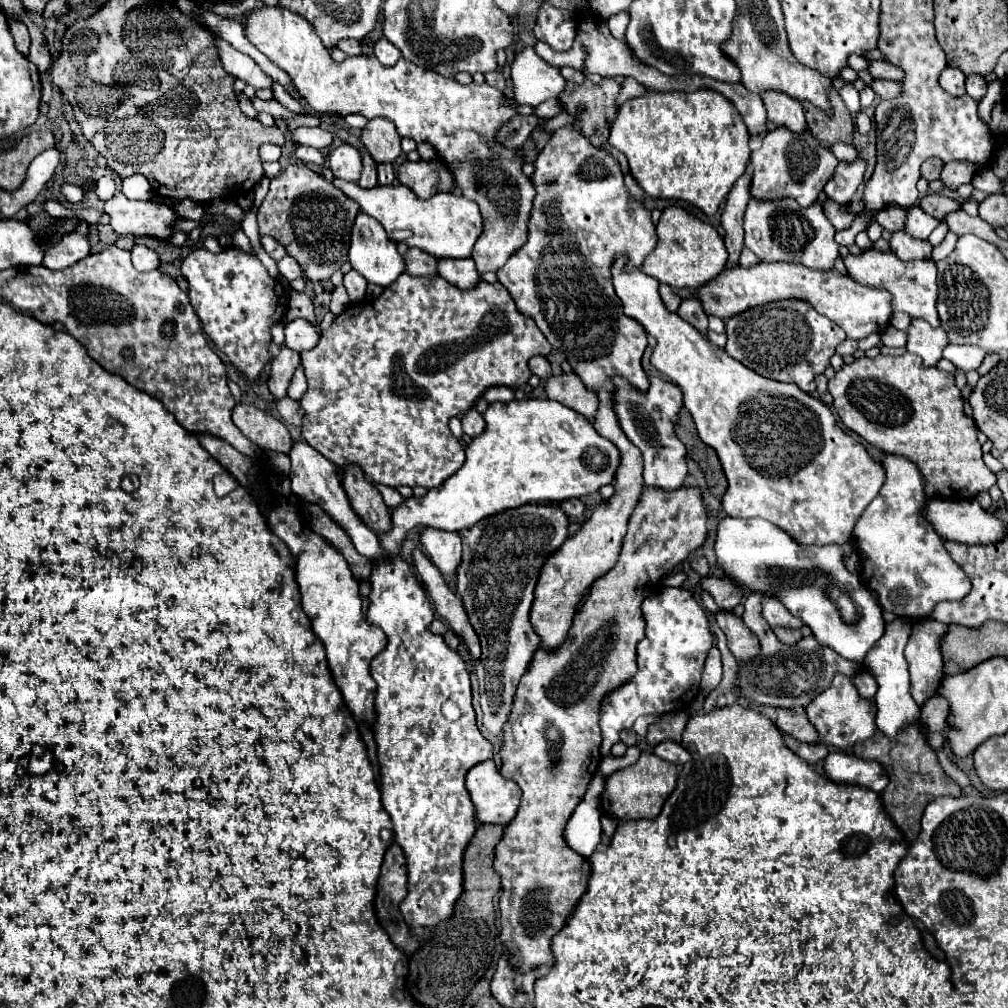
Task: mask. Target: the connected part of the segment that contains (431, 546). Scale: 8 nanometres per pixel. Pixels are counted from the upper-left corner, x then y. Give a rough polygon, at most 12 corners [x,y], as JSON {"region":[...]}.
{"region":[[424,527],[420,545],[444,575],[462,557],[456,531]]}

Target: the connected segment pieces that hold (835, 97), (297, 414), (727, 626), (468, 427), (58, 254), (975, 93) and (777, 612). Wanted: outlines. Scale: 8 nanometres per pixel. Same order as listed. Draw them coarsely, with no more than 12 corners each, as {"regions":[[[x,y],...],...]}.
{"regions":[[[836,87],[832,115],[802,103],[808,129],[826,147],[852,141],[854,123]],[[288,397],[276,401],[280,417],[300,427],[304,413],[298,401]],[[732,611],[716,623],[736,661],[760,653],[758,637]],[[472,407],[462,417],[468,437],[478,437],[486,429],[484,417]],[[88,223],[44,251],[42,265],[58,271],[90,253]],[[982,75],[966,79],[966,91],[980,101],[986,95],[988,81]],[[776,597],[762,601],[762,615],[770,625],[786,627],[790,611]]]}

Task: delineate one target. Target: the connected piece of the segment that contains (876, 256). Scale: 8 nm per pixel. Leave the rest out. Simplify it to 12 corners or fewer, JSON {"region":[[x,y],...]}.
{"region":[[874,247],[848,253],[854,281],[888,289],[892,309],[940,327],[936,265]]}

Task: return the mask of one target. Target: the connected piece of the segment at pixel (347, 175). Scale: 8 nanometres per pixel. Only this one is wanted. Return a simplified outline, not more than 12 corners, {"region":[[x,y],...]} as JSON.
{"region":[[352,145],[336,147],[328,165],[334,177],[358,181],[362,157]]}

